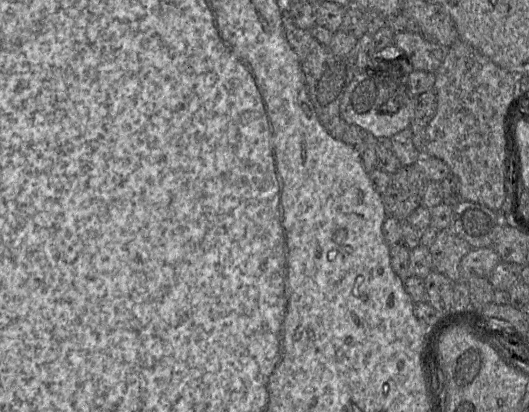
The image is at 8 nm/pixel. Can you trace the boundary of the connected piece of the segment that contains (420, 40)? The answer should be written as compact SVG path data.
M396 32L393 44L401 50L413 70L430 73L438 70L449 48L414 32Z

